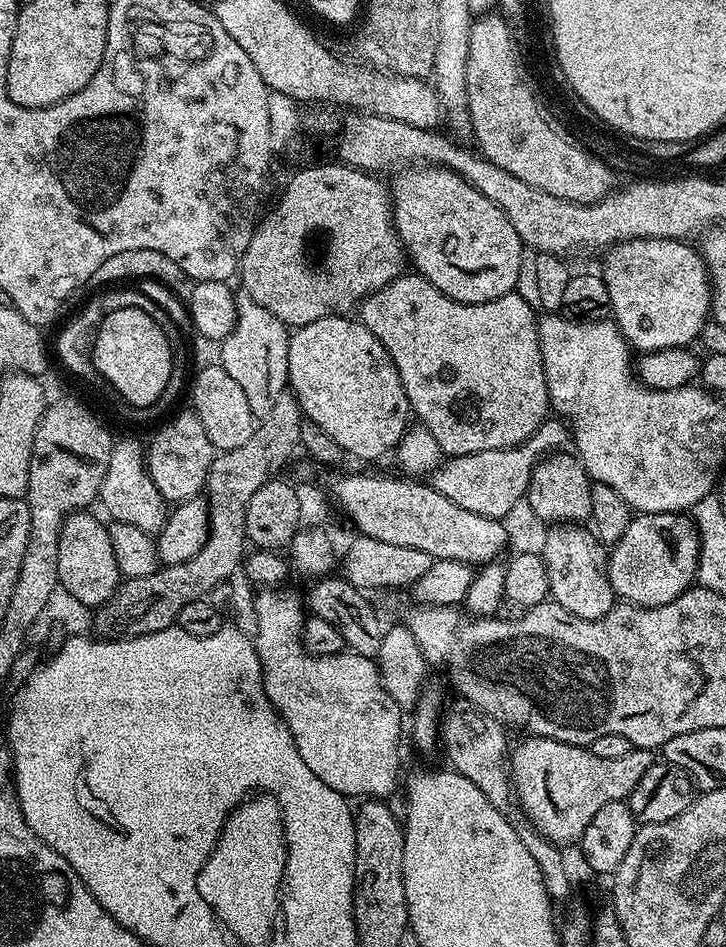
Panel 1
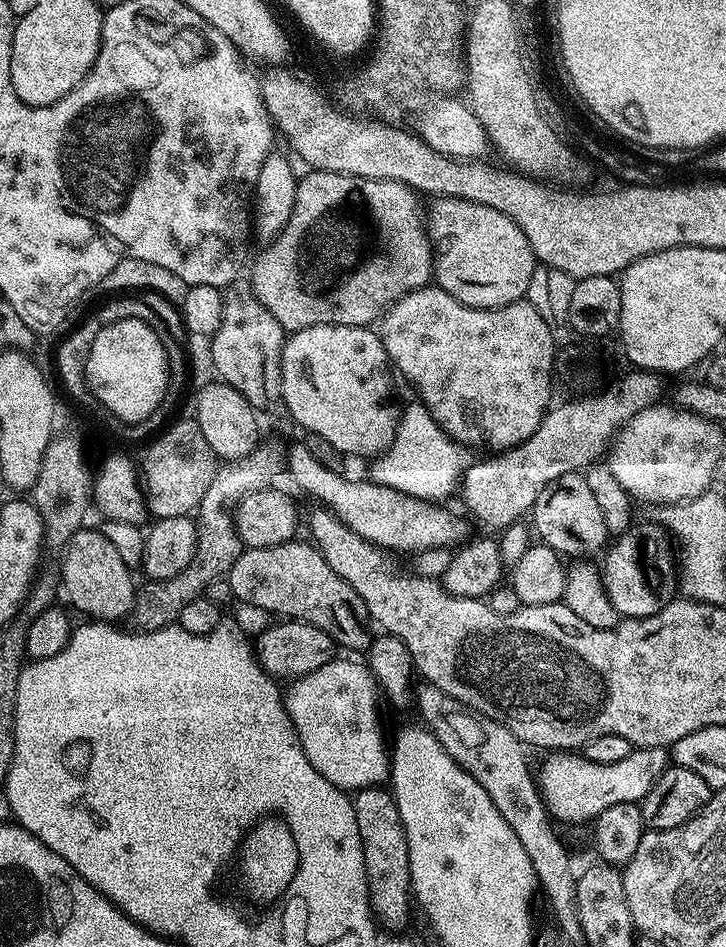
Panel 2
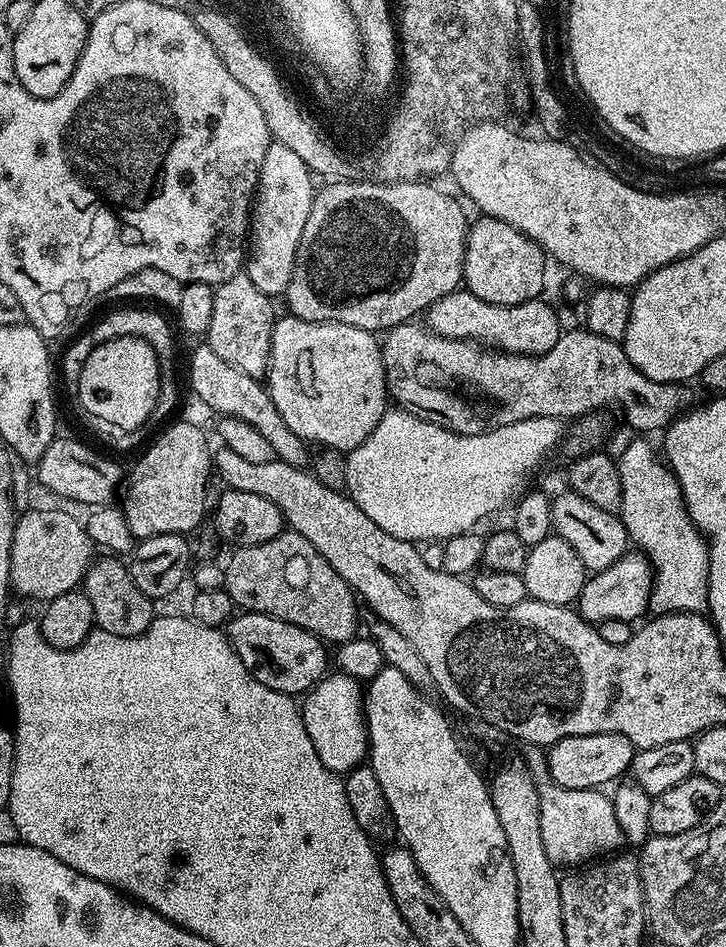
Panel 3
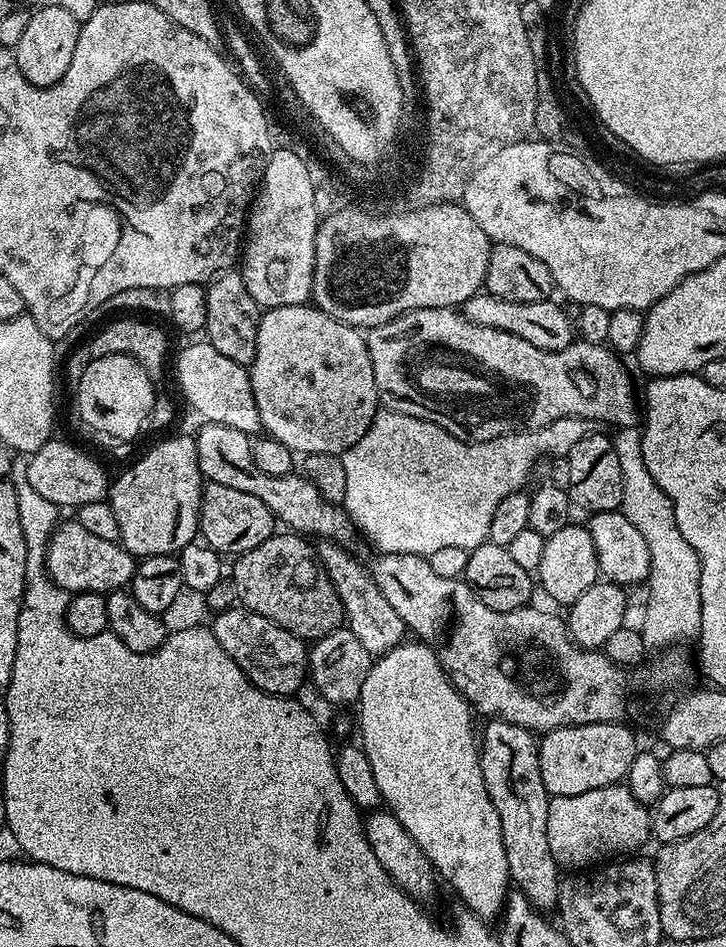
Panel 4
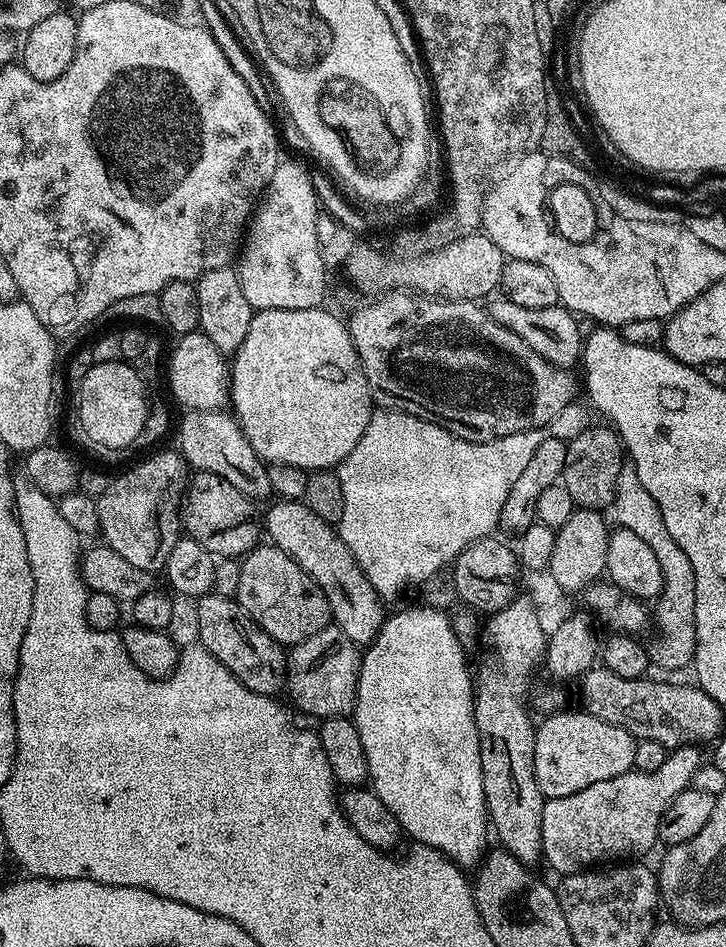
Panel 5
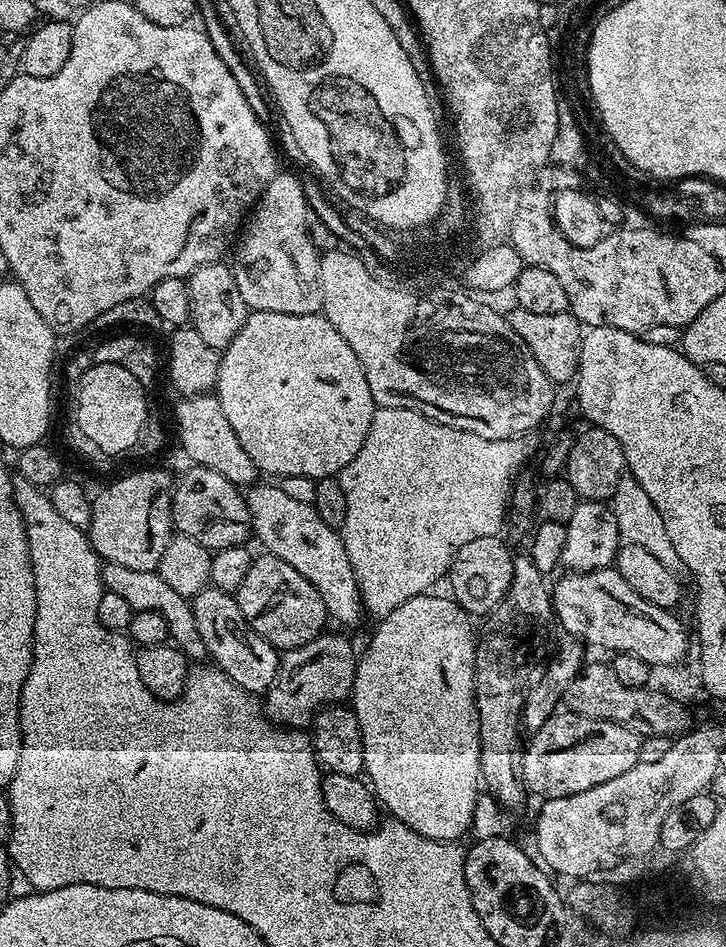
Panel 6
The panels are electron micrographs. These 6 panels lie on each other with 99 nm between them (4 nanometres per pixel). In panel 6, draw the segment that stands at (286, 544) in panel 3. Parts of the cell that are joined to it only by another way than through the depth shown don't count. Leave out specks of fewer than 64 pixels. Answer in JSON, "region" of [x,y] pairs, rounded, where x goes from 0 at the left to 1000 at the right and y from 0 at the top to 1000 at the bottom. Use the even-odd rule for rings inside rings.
{"region":[[[354,586],[347,592],[343,604],[339,605],[333,619],[322,628],[325,639],[333,644],[333,653],[339,653],[342,660],[383,686],[409,684],[427,678],[448,666],[446,658],[453,658],[455,655],[449,640],[444,636],[444,627],[438,627],[438,623],[433,623],[433,619],[421,615],[421,610],[416,610],[416,606],[405,602],[405,598],[399,598],[399,593],[388,593],[388,589],[382,587]]]}

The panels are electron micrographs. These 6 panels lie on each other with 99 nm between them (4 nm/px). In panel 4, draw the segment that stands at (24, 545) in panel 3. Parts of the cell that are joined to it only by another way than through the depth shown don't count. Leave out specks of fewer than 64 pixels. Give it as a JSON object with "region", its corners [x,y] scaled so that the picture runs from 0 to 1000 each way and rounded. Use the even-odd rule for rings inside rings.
{"region":[[[102,547],[79,553],[66,573],[63,588],[66,610],[92,627],[107,625],[135,625],[147,627],[175,622],[187,605],[189,588],[180,587],[161,572],[146,572],[146,568],[135,568],[123,564]]]}

